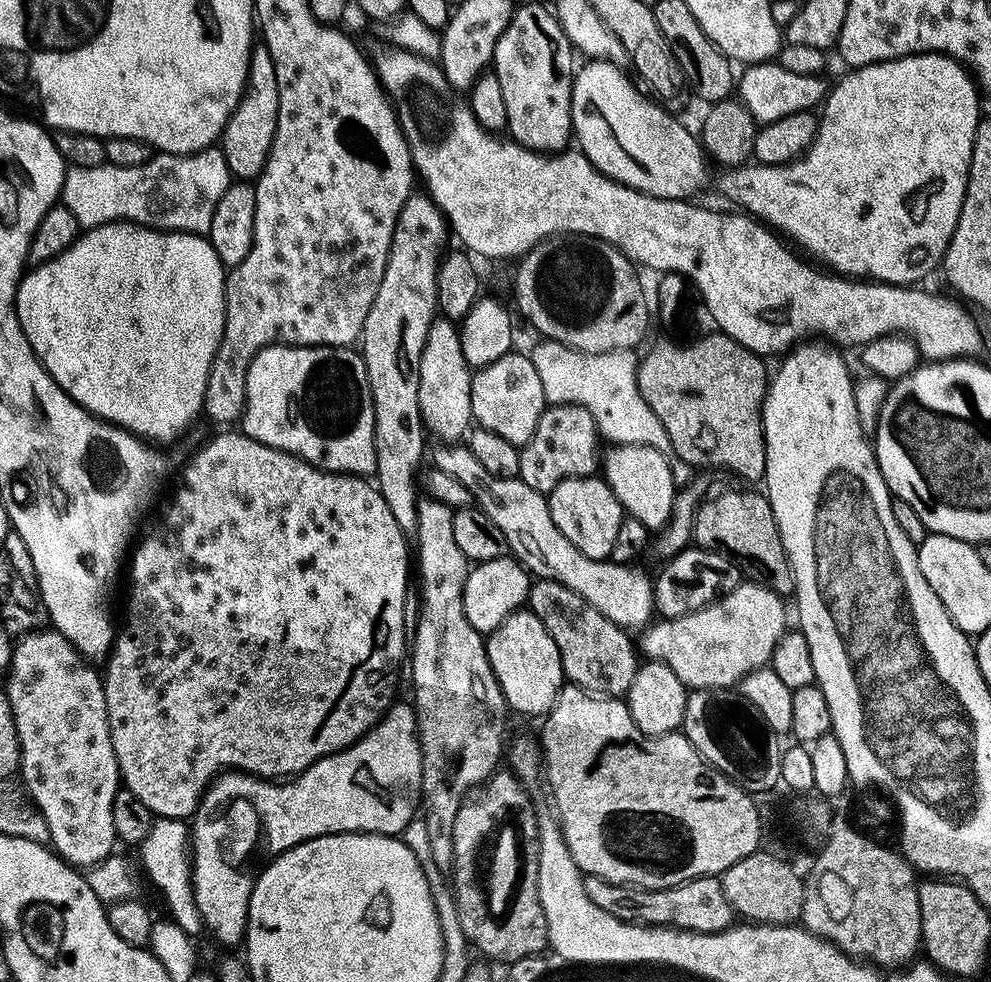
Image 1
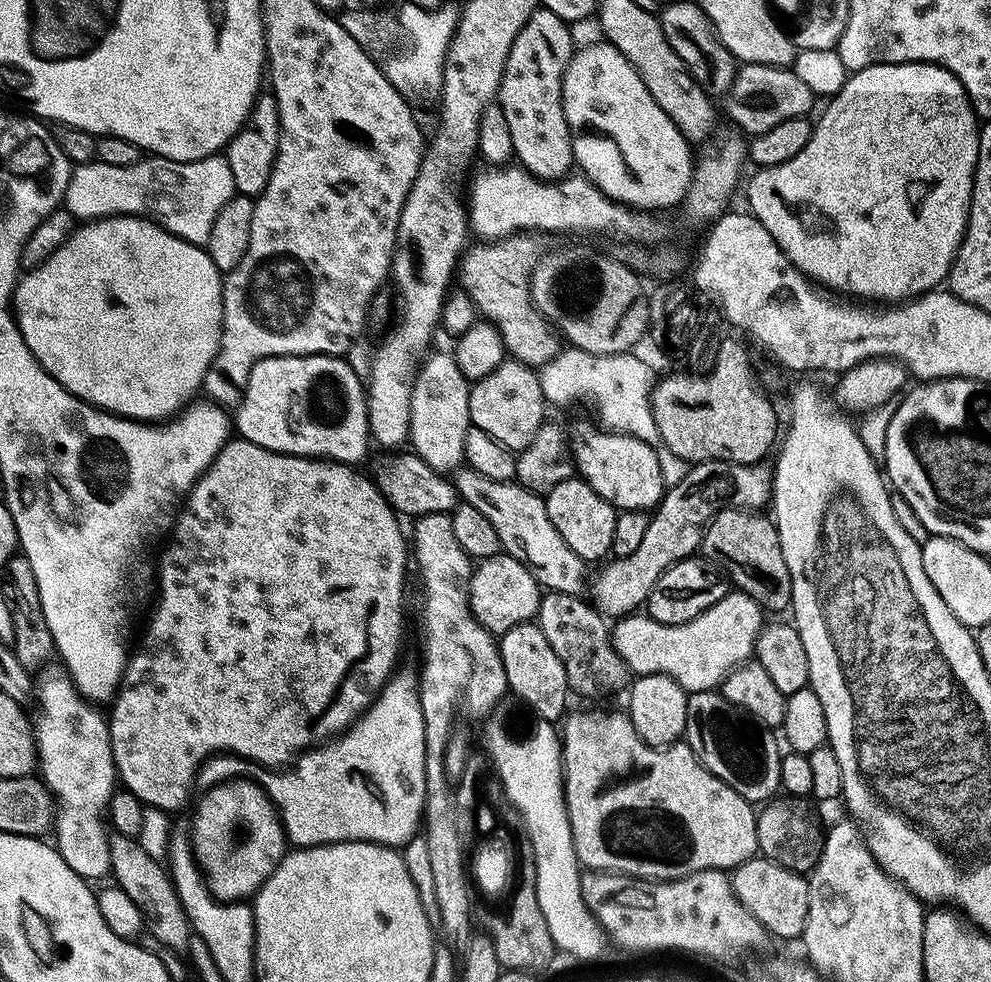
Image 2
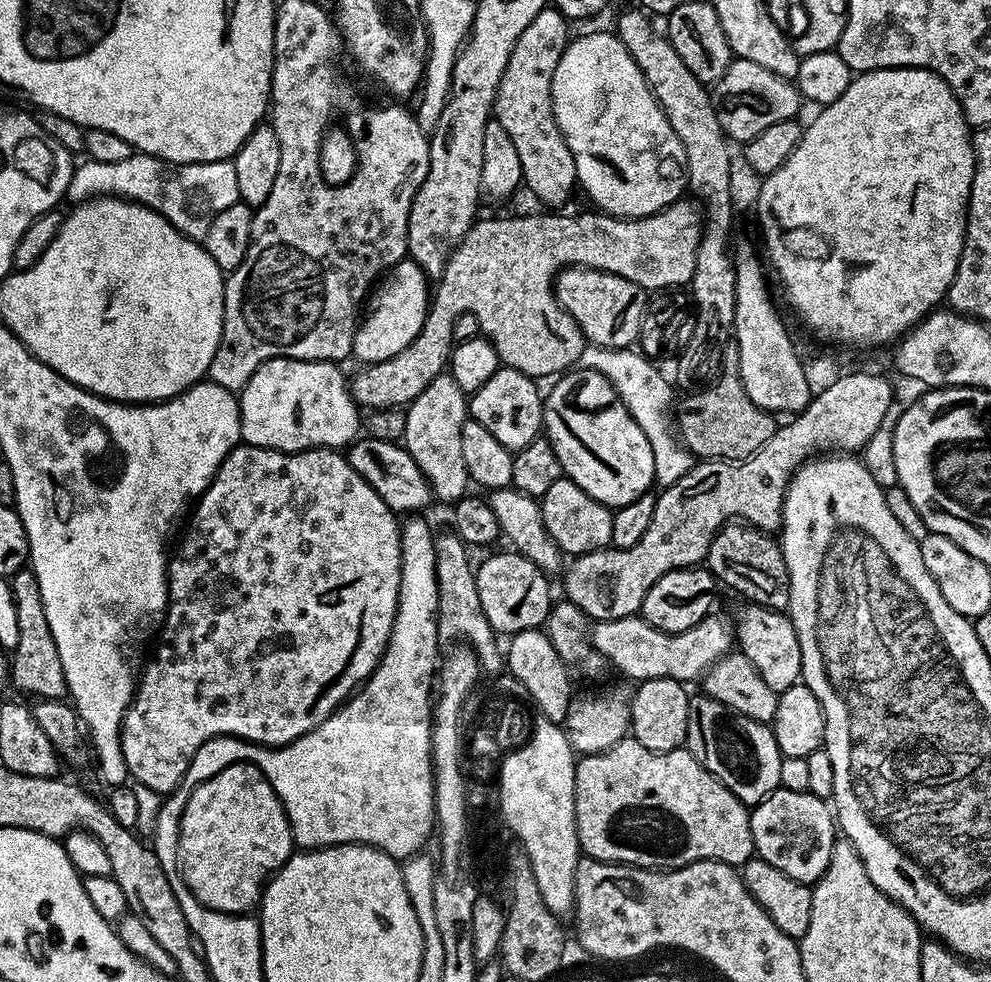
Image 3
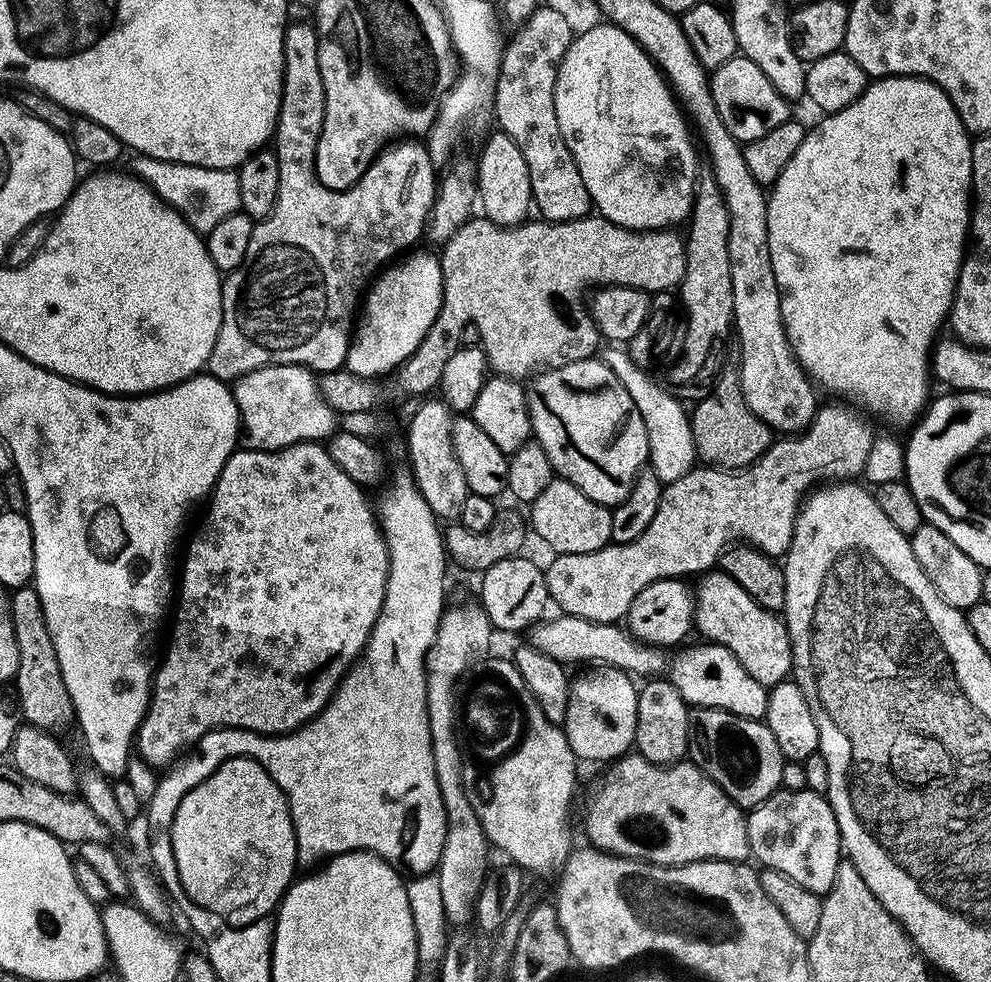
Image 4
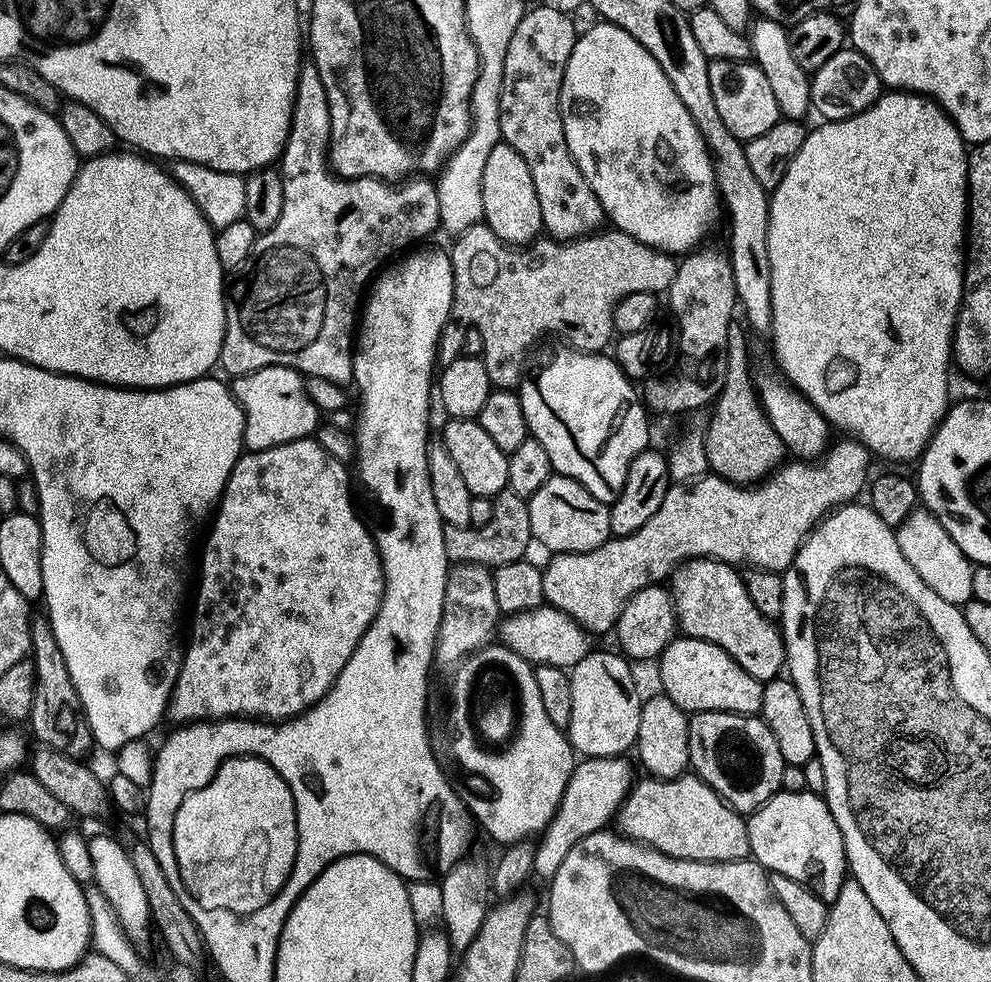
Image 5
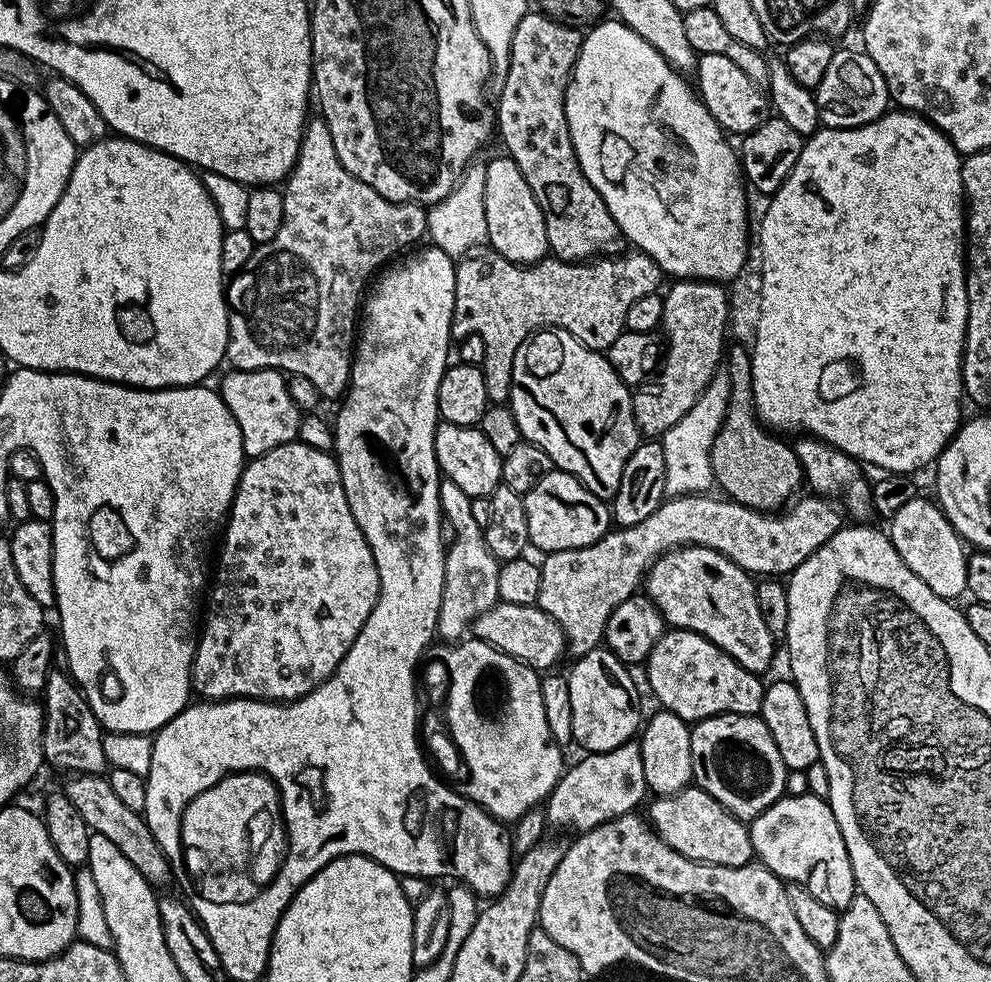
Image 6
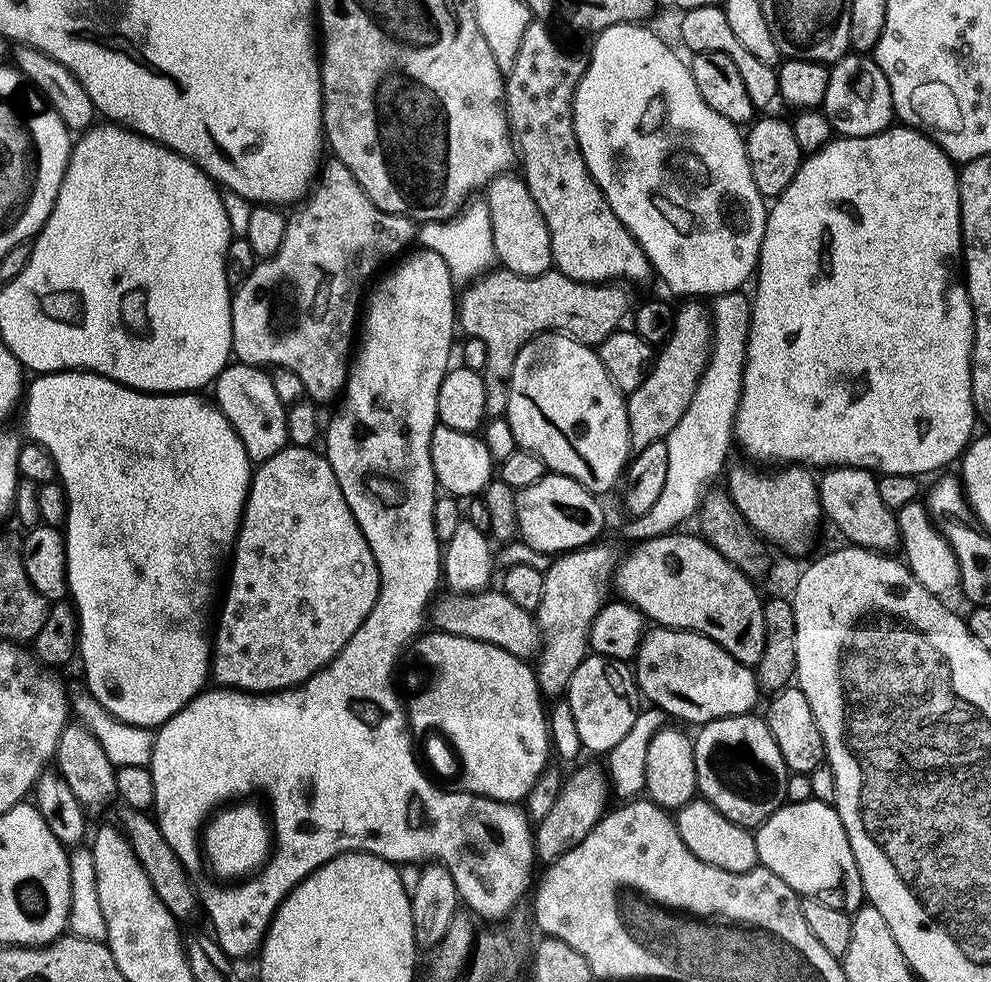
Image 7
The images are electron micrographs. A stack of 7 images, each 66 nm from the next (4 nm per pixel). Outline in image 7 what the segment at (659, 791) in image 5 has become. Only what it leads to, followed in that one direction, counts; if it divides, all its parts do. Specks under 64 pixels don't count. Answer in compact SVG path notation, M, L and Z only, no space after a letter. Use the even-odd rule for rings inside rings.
M693 798L686 806L679 808L674 819L676 833L682 838L686 850L694 854L694 858L710 866L718 866L718 870L734 874L749 872L751 868L760 864L755 835L749 829L730 822L730 818L714 810L714 806L710 806L710 802L706 802L703 798Z

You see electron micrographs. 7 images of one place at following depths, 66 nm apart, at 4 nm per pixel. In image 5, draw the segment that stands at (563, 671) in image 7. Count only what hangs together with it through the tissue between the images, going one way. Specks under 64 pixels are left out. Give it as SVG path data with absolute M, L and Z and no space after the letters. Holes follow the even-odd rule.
M840 438L840 440L831 445L825 451L824 455L813 459L811 462L805 462L799 458L793 459L791 462L785 462L775 469L767 478L759 481L755 486L741 486L732 484L729 480L724 480L715 474L703 474L696 479L689 480L687 483L673 483L666 490L666 498L662 498L662 506L658 506L658 511L650 518L650 522L646 522L646 526L642 526L638 530L634 530L634 534L626 534L625 536L617 536L609 538L605 544L598 546L589 552L562 552L551 557L552 561L548 565L543 565L544 574L544 599L551 607L562 610L570 618L574 618L574 622L578 622L580 627L589 634L595 632L611 633L616 626L616 619L622 614L622 610L626 606L626 602L634 594L638 594L638 590L642 590L647 584L660 584L667 581L672 573L684 563L685 560L721 560L724 564L733 566L741 566L740 564L748 564L752 568L764 568L767 572L778 572L783 574L794 562L794 558L798 554L798 550L808 536L815 529L816 525L828 515L829 512L837 509L842 504L853 503L857 499L856 496L865 491L866 485L869 483L868 476L868 459L870 453L863 444L851 438Z

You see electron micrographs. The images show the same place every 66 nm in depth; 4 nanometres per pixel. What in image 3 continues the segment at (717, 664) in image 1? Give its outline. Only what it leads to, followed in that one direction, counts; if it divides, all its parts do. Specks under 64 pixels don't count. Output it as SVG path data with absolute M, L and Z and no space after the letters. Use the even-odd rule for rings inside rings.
M637 614L626 618L595 621L590 628L590 639L593 647L605 657L608 664L613 669L617 668L622 675L629 676L632 682L653 680L654 678L670 678L689 682L688 680L699 681L714 662L718 662L728 655L734 644L734 632L729 621L727 624L726 621L719 620L716 614L710 614L705 620L698 622L698 626L694 626L682 634L666 634L662 630L650 626Z

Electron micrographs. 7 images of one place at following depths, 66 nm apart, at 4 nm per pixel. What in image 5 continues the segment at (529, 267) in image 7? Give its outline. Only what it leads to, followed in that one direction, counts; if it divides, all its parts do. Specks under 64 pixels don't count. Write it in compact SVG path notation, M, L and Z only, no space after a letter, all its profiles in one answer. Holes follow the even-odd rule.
M501 142L490 150L486 170L482 170L482 206L483 223L503 244L523 246L541 235L542 206L538 206L538 194L534 194L534 178L530 178L530 170L514 146Z

